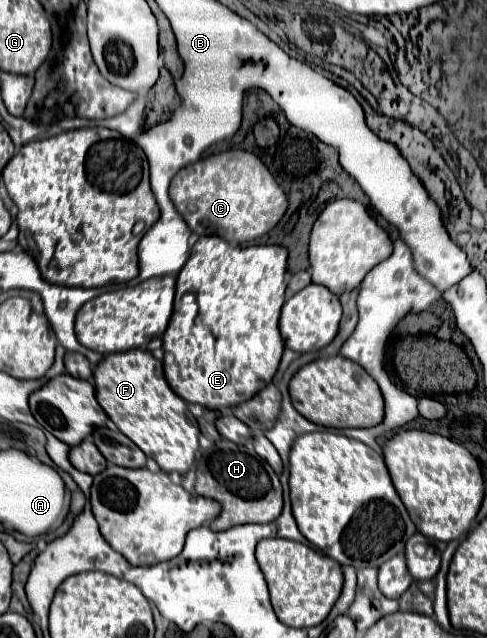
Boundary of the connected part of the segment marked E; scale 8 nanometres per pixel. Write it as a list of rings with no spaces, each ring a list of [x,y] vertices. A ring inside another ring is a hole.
[[[215,235],[197,239],[189,261],[177,275],[175,309],[163,335],[165,377],[179,397],[207,409],[223,409],[247,401],[271,383],[285,347],[277,325],[281,305],[285,303],[285,269],[287,249],[281,245],[231,247]]]

